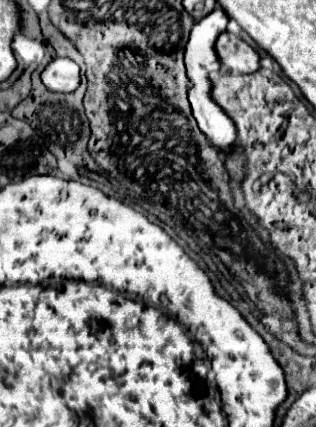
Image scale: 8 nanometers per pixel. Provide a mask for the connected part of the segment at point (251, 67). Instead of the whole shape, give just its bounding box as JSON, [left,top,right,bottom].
[216,32,260,74]

